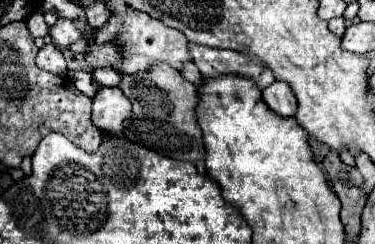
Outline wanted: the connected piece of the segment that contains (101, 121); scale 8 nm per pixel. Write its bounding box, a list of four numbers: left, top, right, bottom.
[92,86,132,136]

